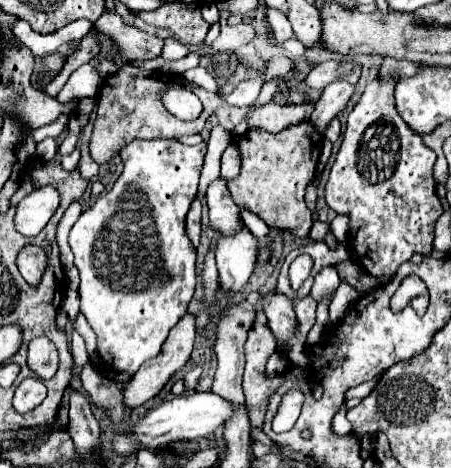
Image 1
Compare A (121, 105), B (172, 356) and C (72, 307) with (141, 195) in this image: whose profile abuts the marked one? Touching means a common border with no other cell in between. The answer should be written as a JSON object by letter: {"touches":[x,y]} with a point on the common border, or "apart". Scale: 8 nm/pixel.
{"A":{"touches":[146,139]},"B":{"touches":[162,345]},"C":{"touches":[79,301]}}

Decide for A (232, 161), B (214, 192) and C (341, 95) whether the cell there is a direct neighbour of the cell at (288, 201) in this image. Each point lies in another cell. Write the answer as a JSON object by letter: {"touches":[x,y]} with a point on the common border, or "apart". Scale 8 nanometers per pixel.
{"A":{"touches":[239,160]},"B":{"touches":[231,196]},"C":{"touches":[316,128]}}

